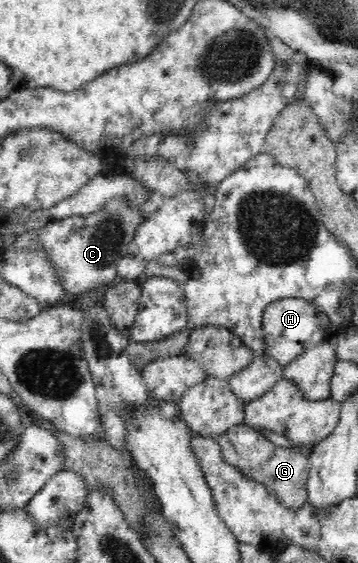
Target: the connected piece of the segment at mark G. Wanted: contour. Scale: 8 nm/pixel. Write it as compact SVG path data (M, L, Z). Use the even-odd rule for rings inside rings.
M248 425L234 427L226 435L217 439L222 458L228 465L238 470L244 478L263 483L274 492L279 503L287 510L297 513L308 504L307 483L310 477L310 457L303 456L296 450L285 450L263 439L256 429Z

